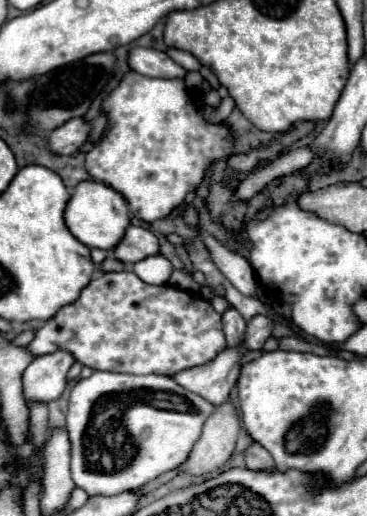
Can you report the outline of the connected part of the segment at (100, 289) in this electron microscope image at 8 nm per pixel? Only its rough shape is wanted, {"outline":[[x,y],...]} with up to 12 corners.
{"outline":[[104,273],[26,345],[96,371],[176,375],[226,349],[222,315]]}

